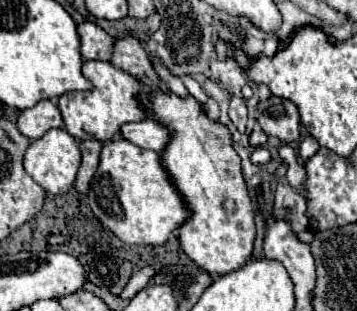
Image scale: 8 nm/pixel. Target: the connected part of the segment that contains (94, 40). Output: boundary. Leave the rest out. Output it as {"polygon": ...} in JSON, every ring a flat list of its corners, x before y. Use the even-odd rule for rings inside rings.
{"polygon":[[82,22,78,24,80,54,84,60,110,60,114,38,108,36,98,24]]}

